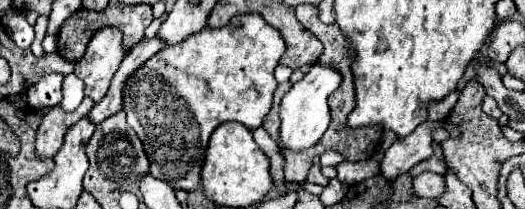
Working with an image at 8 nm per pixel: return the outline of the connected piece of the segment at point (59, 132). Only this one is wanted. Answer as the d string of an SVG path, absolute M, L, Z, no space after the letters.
M83 98L81 106L73 112L65 112L61 106L53 106L49 112L45 112L37 130L37 154L41 158L53 158L61 148L67 128L71 128L77 120L87 116L91 108L93 100Z

